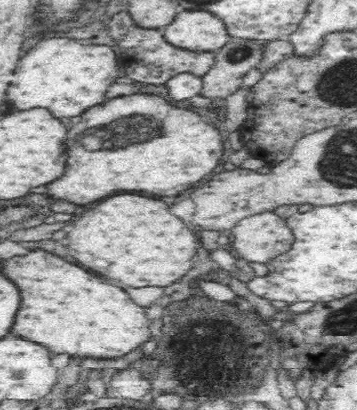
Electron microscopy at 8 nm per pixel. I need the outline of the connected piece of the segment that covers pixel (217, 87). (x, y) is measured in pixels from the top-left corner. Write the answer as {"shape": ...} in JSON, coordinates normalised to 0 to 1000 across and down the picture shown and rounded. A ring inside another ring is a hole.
{"shape":[[[661,95],[622,112],[611,124],[599,127],[599,159],[563,188],[569,193],[569,210],[563,232],[583,239],[633,239],[647,227],[655,227],[669,212],[683,212],[678,190],[700,168],[717,166],[734,149],[737,120],[751,107],[745,100],[717,95]]]}

